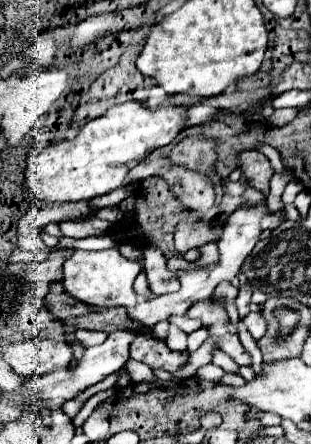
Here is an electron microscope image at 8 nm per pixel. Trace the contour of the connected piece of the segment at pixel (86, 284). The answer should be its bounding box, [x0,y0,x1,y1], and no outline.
[60,249,140,307]

